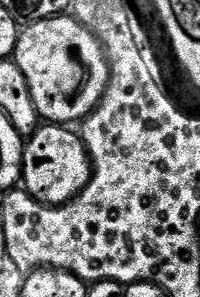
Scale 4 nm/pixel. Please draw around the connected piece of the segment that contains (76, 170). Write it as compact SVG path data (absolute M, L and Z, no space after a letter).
M42 123L32 136L25 138L21 184L42 205L66 205L78 197L90 181L91 172L90 153L73 128Z

